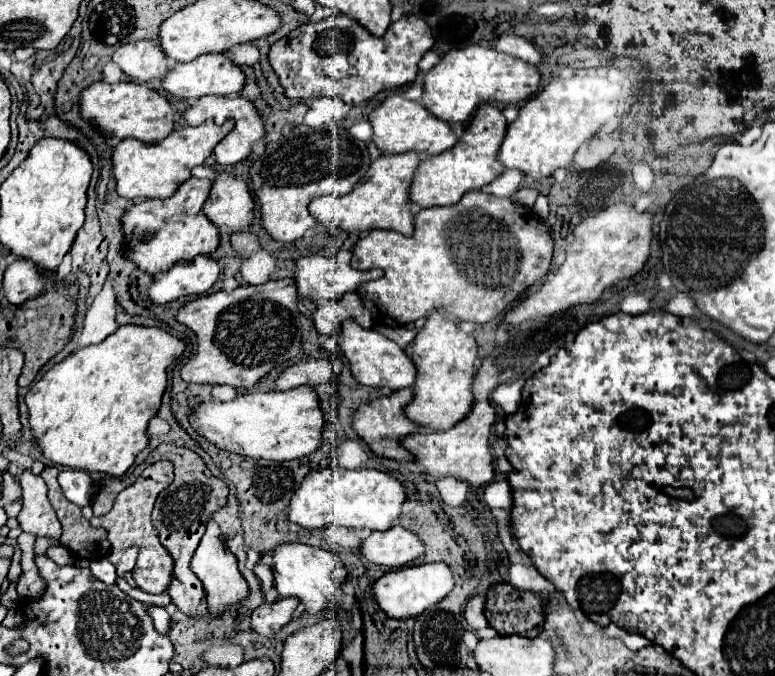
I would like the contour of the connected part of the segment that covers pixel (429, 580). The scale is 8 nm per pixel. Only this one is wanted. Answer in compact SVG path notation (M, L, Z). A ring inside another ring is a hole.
M430 562L430 564L406 566L400 570L386 572L382 578L376 580L372 592L374 592L380 608L388 616L398 618L398 620L406 620L406 618L420 616L426 608L444 600L452 588L454 588L454 576L452 576L450 566L444 562Z

